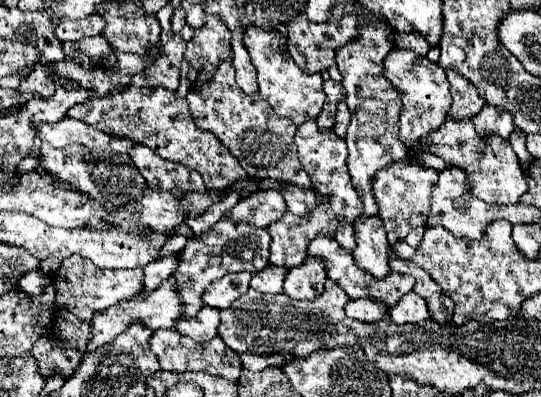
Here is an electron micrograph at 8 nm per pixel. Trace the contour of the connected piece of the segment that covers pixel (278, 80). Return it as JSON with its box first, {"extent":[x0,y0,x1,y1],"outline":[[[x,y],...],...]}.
{"extent":[244,26,324,126],"outline":[[[252,26],[246,28],[244,32],[244,44],[248,48],[256,46],[254,66],[258,70],[258,86],[260,86],[258,92],[274,108],[274,112],[278,116],[290,118],[296,126],[304,124],[306,120],[314,120],[324,104],[322,76],[306,74],[296,64],[292,64],[292,56],[288,56],[288,48],[286,48],[286,36],[282,36],[278,30],[264,30]]]}

